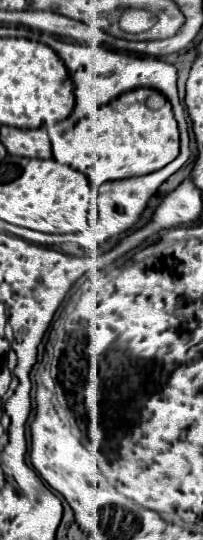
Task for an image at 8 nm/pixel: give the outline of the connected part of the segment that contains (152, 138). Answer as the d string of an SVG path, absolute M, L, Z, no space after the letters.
M154 88L130 90L96 108L64 134L70 144L70 166L88 176L92 194L106 180L150 174L178 156L178 124L164 94Z

